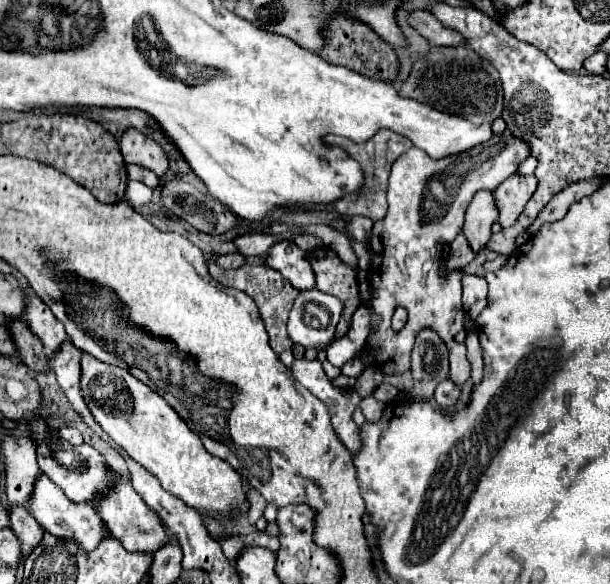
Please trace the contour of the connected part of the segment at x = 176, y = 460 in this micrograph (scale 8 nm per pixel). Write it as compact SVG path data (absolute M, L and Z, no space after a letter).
M90 354L82 356L82 394L84 380L92 380L92 388L96 386L96 392L86 396L86 404L96 422L118 446L128 452L130 458L150 470L166 492L200 512L220 514L226 520L240 518L248 512L250 502L246 498L240 474L224 460L210 456L202 448L200 438L184 424L184 420L160 394L152 392L128 370L116 370L114 366L98 362Z

